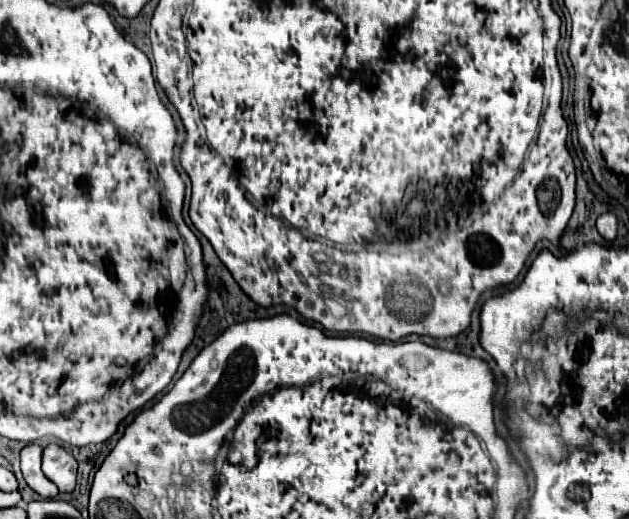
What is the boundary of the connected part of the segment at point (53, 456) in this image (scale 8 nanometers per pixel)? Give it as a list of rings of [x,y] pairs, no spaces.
[[[48,444],[42,454],[42,472],[52,480],[60,492],[74,492],[76,488],[76,458],[58,444]]]

